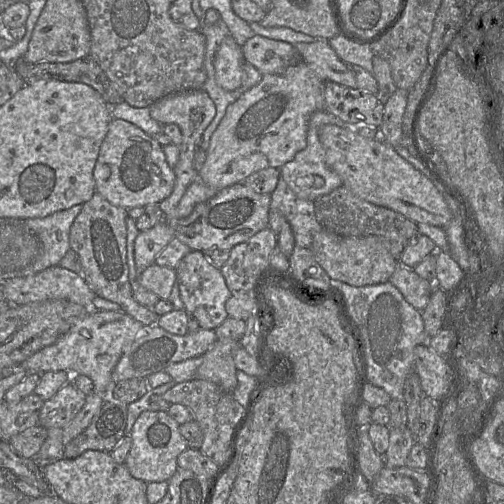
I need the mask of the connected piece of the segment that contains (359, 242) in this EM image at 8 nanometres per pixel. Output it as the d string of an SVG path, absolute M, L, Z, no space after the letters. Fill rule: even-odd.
M323 229L314 235L310 250L330 279L355 287L389 281L399 261L391 255L388 242L376 235L342 237Z

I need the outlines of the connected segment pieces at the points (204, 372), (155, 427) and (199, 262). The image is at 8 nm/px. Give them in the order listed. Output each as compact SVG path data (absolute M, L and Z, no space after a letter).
M232 339L217 340L217 342L201 357L203 362L199 366L195 379L213 382L224 392L232 394L237 387L237 368L234 363L234 352L240 347L239 341Z
M145 411L138 417L131 434L131 449L126 458L130 474L146 483L169 481L178 469L178 456L188 449L180 425L163 411Z
M191 250L185 255L175 270L184 310L196 317L200 328L215 330L228 316L225 303L232 294L221 270L216 268L199 250Z

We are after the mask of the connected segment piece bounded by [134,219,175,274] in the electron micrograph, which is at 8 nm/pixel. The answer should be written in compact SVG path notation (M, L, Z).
M164 219L150 229L139 231L134 244L134 259L139 274L154 264L156 257L174 237L174 229Z

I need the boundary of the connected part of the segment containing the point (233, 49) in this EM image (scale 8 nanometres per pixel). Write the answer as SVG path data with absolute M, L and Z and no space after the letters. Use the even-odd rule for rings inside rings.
M231 35L221 42L214 60L215 80L226 91L233 91L242 83L244 56Z

